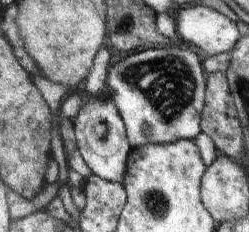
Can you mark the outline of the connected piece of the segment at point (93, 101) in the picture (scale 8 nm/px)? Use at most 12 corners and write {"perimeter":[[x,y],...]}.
{"perimeter":[[108,96],[80,103],[75,149],[91,174],[121,183],[130,148]]}

